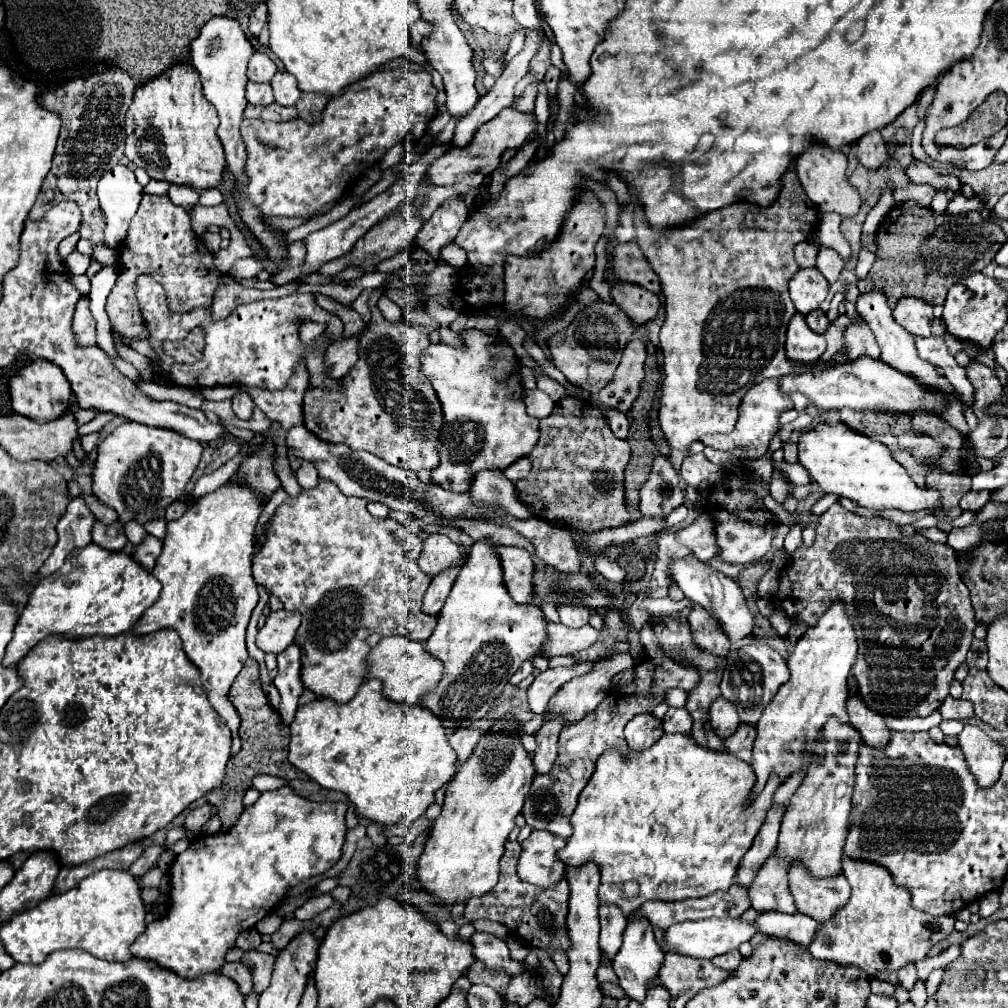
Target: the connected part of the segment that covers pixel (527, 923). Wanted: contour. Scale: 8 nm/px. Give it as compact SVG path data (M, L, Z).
M506 842L506 850L500 860L500 880L492 888L492 892L484 896L474 896L472 900L466 902L464 918L466 920L478 920L478 918L488 918L502 922L508 926L508 930L522 940L526 940L530 946L536 948L550 948L550 954L562 952L566 954L570 948L568 940L568 930L566 930L566 912L568 912L568 884L562 880L560 884L552 888L538 888L534 884L522 882L516 874L516 862L518 862L518 842Z

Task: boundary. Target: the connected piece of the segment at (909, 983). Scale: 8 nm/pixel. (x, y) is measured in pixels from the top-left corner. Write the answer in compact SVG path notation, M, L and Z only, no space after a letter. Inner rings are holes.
M906 964L904 968L900 968L900 970L898 970L898 980L900 980L900 984L902 984L904 988L908 988L908 990L910 990L910 988L914 986L914 982L918 980L914 964Z

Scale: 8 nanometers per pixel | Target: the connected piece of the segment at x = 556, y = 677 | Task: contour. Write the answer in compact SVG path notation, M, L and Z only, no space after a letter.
M586 660L586 662L572 664L568 668L548 668L546 672L540 672L536 676L536 680L532 682L532 686L528 688L530 708L536 714L542 714L548 706L548 700L558 692L558 688L562 688L562 684L566 684L568 680L572 680L576 676L590 672L592 666L594 666L594 662Z

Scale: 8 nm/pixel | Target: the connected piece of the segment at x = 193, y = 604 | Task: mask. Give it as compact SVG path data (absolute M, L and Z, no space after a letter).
M230 480L220 488L216 488L214 492L198 498L182 518L168 522L166 536L164 536L164 550L160 554L160 572L158 572L162 594L134 626L134 632L140 636L160 628L174 628L180 634L184 642L184 652L200 668L208 698L214 710L226 720L228 728L232 730L234 742L240 742L238 738L240 716L236 708L232 708L226 694L248 658L246 626L250 622L252 610L258 604L258 584L252 576L252 540L264 506L266 500L256 490L248 490L246 484Z

